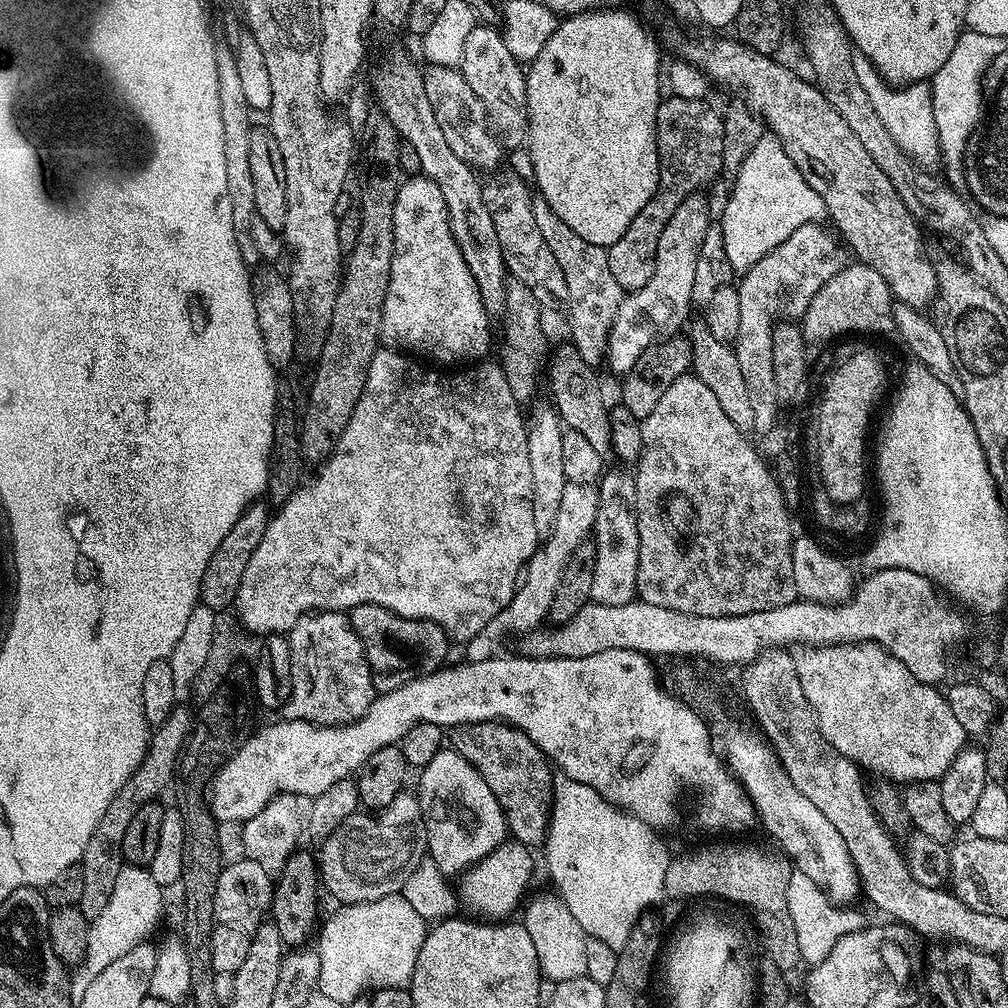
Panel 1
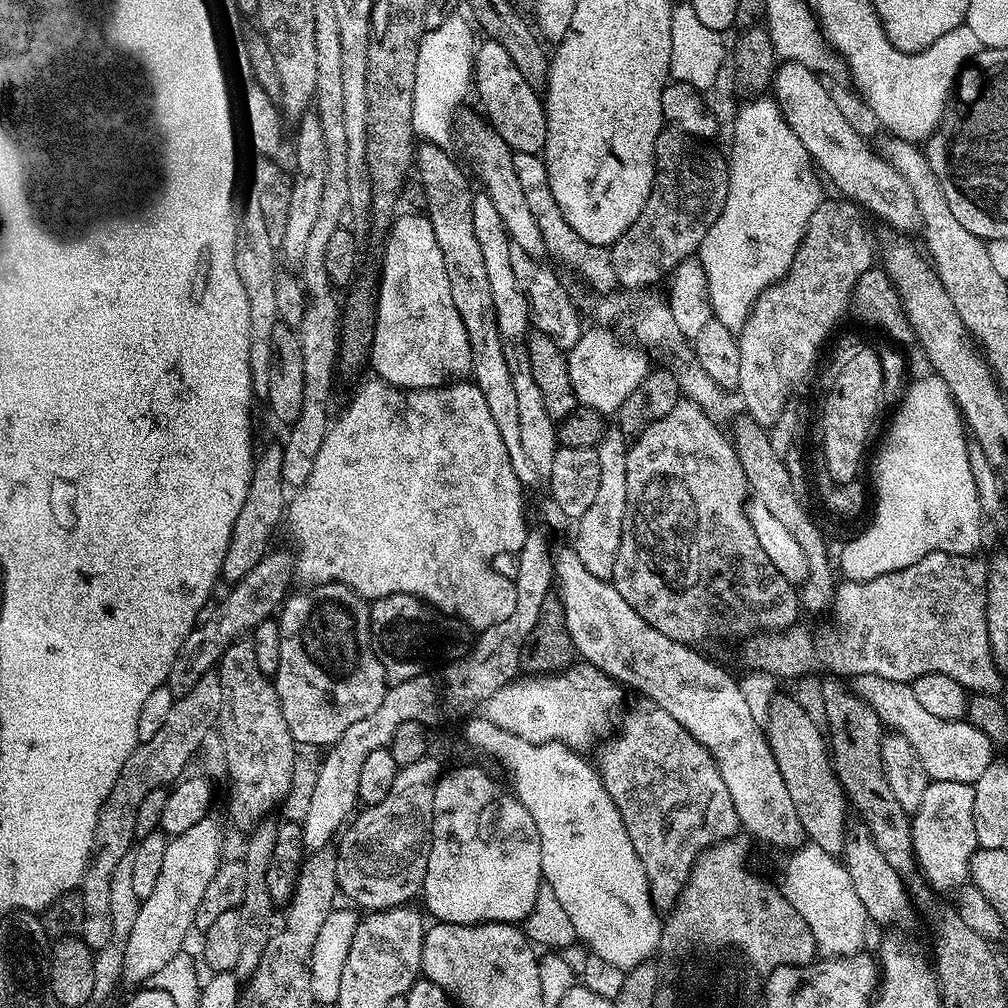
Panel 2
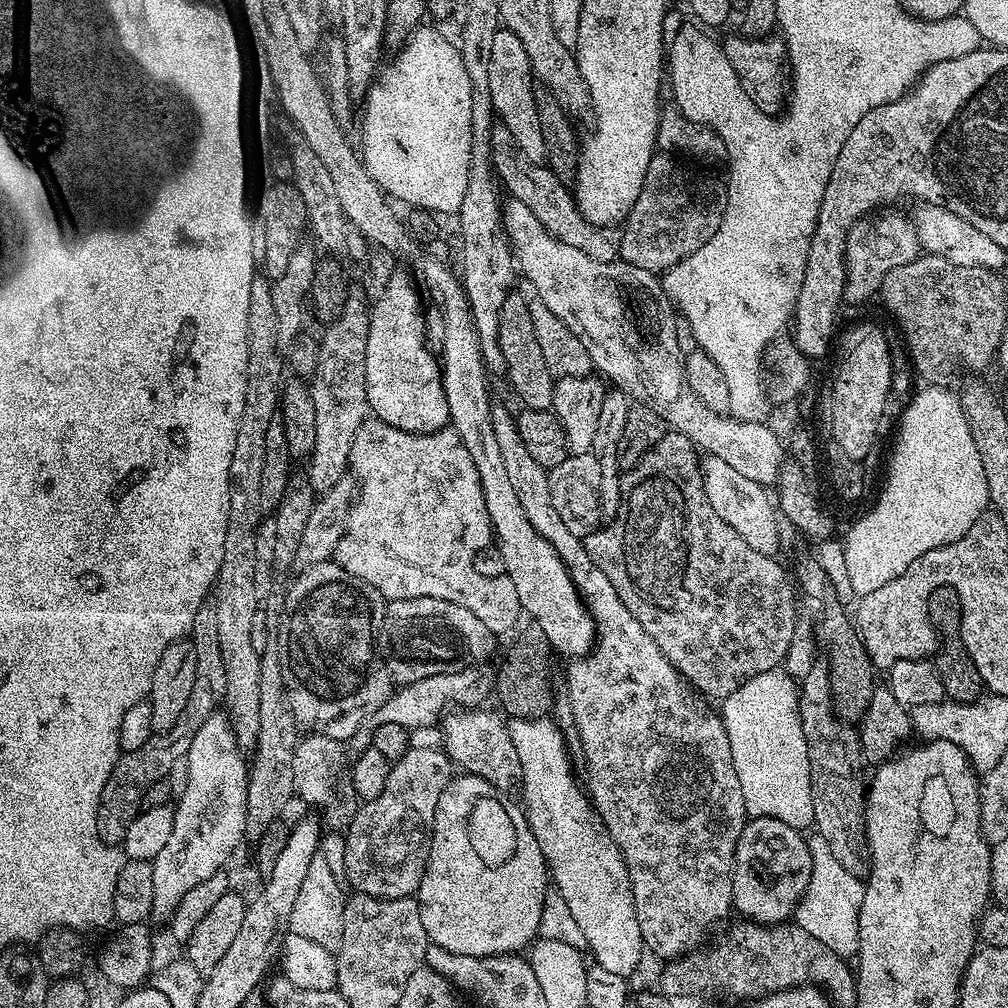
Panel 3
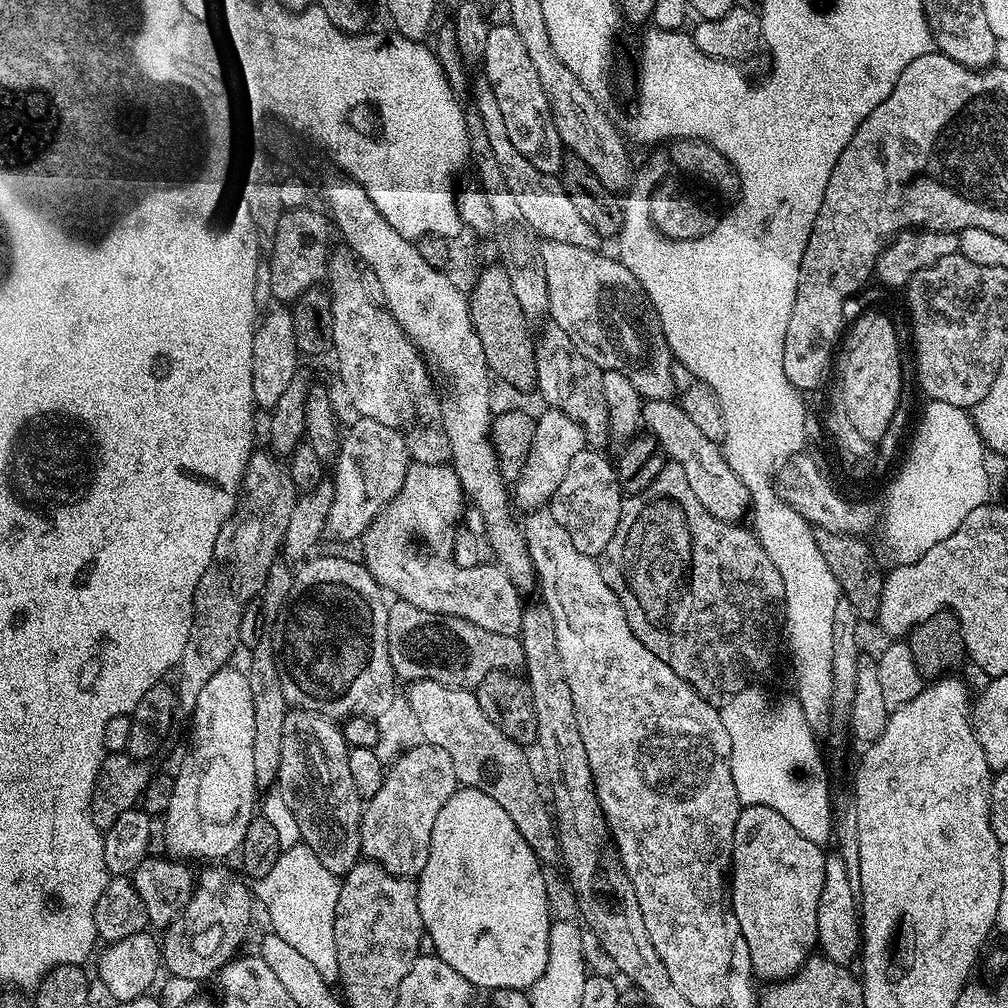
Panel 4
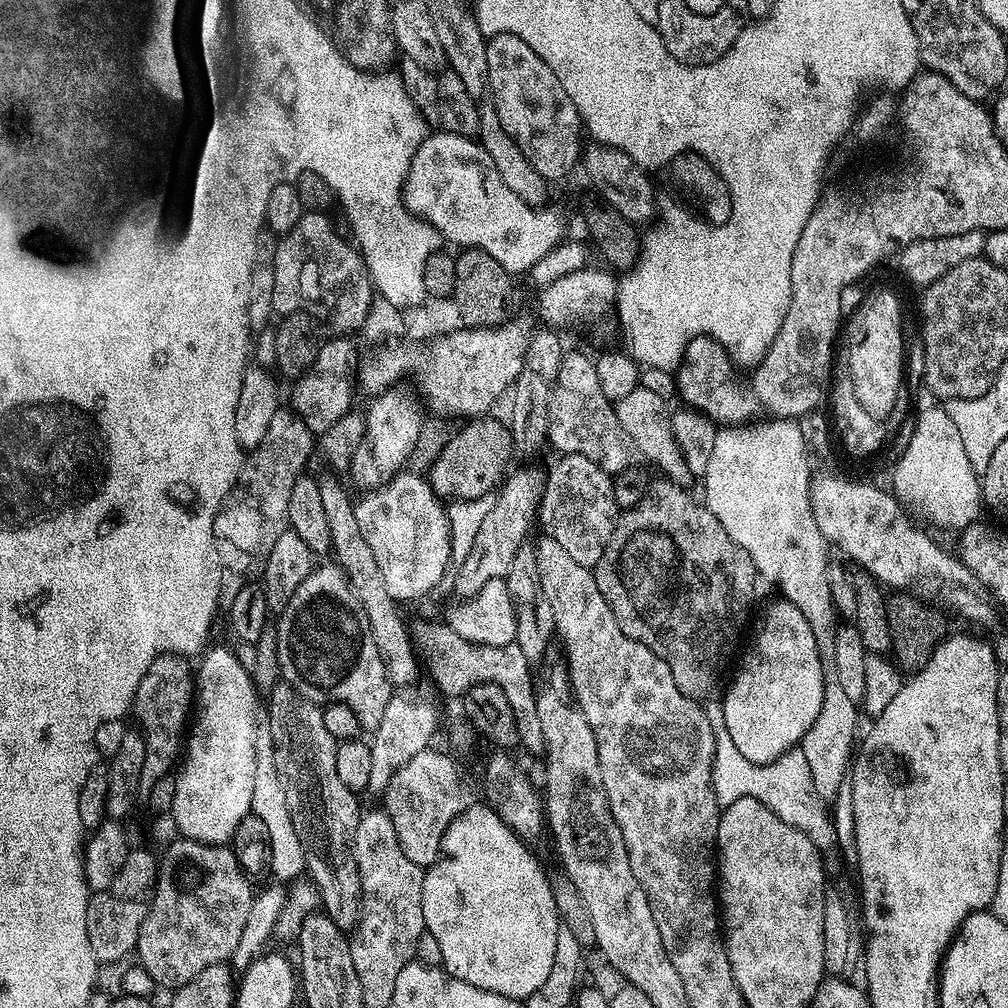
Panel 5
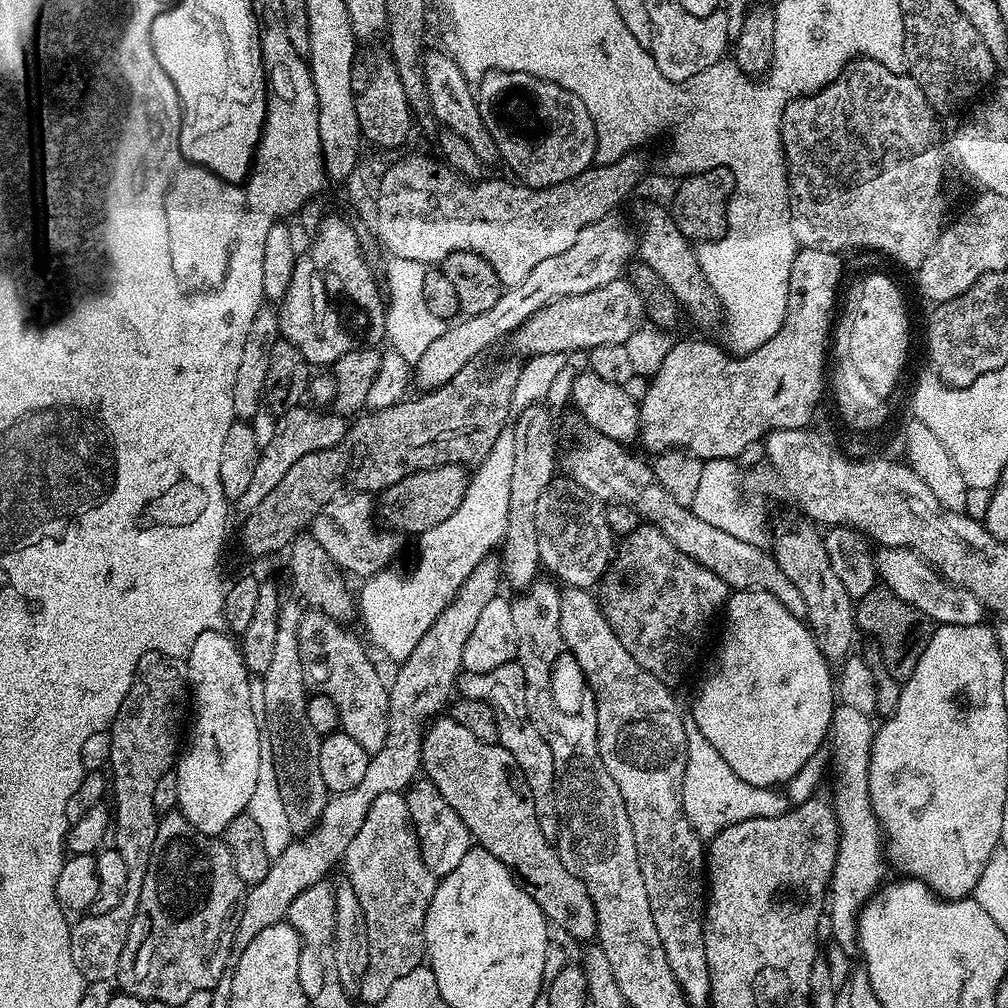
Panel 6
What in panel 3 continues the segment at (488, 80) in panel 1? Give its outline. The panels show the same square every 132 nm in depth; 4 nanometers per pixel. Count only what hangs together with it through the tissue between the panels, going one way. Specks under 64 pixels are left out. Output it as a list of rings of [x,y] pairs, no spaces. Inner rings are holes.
[[[501,27],[494,34],[494,43],[490,50],[490,98],[496,111],[499,123],[514,134],[514,142],[518,142],[518,150],[530,158],[530,162],[544,164],[547,161],[546,142],[542,139],[542,125],[538,123],[538,106],[534,102],[534,77],[530,58],[526,58],[526,50],[509,28]]]

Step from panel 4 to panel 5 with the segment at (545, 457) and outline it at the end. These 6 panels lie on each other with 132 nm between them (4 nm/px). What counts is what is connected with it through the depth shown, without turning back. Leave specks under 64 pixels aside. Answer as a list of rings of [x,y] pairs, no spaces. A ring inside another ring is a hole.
[[[516,472],[503,481],[499,489],[500,497],[495,497],[490,514],[482,526],[478,526],[478,535],[474,537],[474,546],[470,546],[470,554],[459,561],[456,577],[452,580],[452,588],[460,598],[471,598],[479,594],[486,582],[503,580],[510,570],[510,562],[514,562],[514,554],[529,539],[528,530],[537,519],[537,508],[540,505],[541,485],[536,484],[536,476],[532,472]]]

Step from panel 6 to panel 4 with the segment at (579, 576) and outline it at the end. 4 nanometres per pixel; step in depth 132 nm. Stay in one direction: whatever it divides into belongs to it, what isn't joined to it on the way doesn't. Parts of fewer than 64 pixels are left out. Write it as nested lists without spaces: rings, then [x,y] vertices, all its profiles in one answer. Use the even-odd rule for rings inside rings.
[[[585,448],[574,454],[573,461],[566,468],[561,485],[548,503],[548,510],[554,515],[570,540],[582,554],[596,558],[604,552],[617,529],[618,518],[624,494],[617,482],[615,465],[594,448]]]

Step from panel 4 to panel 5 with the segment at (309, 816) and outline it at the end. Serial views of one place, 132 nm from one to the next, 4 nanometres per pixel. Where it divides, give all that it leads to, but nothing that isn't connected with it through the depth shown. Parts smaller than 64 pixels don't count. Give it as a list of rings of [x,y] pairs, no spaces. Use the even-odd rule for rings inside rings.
[[[280,682],[267,693],[268,698],[268,736],[272,739],[270,749],[273,754],[273,766],[277,768],[278,778],[281,779],[282,789],[285,791],[286,806],[290,814],[290,822],[304,851],[305,869],[311,883],[316,889],[322,910],[343,930],[355,929],[360,919],[360,879],[358,866],[354,862],[352,853],[352,839],[354,830],[358,826],[362,815],[362,808],[356,805],[357,797],[342,786],[338,779],[336,765],[337,741],[330,738],[326,726],[322,723],[321,705],[306,699],[298,690]]]

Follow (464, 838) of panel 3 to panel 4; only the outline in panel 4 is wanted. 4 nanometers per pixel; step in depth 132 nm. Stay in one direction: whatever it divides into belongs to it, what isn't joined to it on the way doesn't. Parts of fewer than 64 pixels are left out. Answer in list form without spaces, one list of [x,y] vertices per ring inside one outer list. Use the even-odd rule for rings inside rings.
[[[457,787],[456,792],[448,799],[446,806],[438,810],[438,818],[434,818],[434,830],[430,834],[430,850],[428,851],[428,861],[426,866],[420,871],[418,883],[416,886],[416,901],[420,917],[424,923],[424,932],[432,939],[431,951],[446,962],[446,966],[454,966],[466,982],[470,982],[478,990],[495,990],[497,988],[519,988],[521,990],[530,990],[538,978],[542,978],[542,970],[546,970],[546,954],[550,954],[550,926],[553,917],[548,916],[548,884],[544,881],[545,869],[542,867],[540,860],[535,856],[534,850],[526,844],[514,826],[513,819],[510,818],[506,811],[494,802],[487,794],[482,794],[482,790],[477,788]]]

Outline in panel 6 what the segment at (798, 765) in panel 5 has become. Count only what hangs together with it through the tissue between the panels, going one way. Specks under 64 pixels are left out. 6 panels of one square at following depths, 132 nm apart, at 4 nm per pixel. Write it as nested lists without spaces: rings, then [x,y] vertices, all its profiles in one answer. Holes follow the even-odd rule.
[[[694,726],[688,728],[688,757],[686,774],[682,780],[682,804],[692,829],[701,838],[711,838],[726,826],[750,818],[778,818],[789,811],[790,803],[783,791],[759,788],[742,782],[739,772],[730,770],[728,760],[706,742],[704,733]]]

